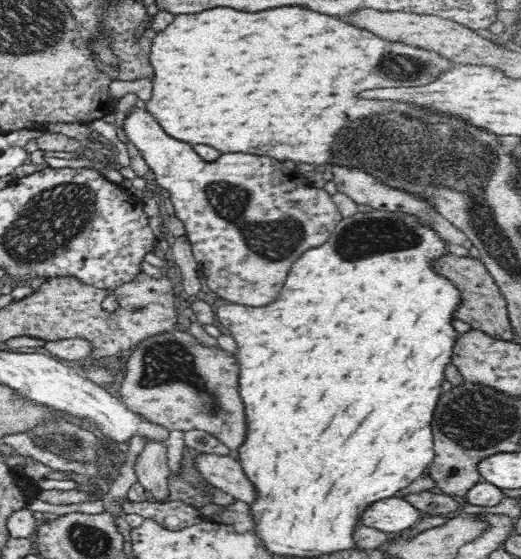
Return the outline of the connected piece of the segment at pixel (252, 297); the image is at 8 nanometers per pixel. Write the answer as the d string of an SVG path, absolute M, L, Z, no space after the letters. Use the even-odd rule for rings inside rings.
M141 104L129 112L122 128L128 140L142 153L155 174L157 184L170 192L175 215L184 223L200 276L206 276L206 284L223 303L258 307L274 302L284 286L292 262L308 249L322 246L342 218L326 190L310 188L296 168L290 170L274 158L238 152L220 154L210 163L200 158L190 144L168 138Z

